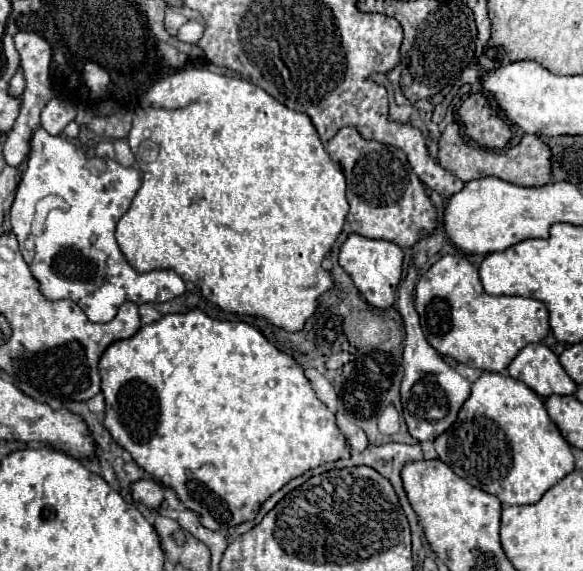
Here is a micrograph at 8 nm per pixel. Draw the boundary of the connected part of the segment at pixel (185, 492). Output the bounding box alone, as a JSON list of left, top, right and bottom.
[100,310,350,532]

